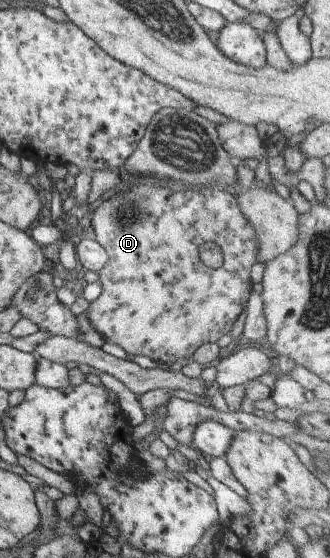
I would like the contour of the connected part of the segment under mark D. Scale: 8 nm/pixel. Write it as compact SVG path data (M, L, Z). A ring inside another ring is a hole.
M140 179L124 180L124 183L117 189L116 195L104 201L95 208L94 214L91 214L90 236L94 238L104 249L107 255L106 263L96 272L100 284L100 292L96 299L88 303L85 310L89 322L93 325L93 330L104 338L104 342L120 346L127 355L143 355L151 358L159 364L182 364L186 358L189 358L205 342L217 342L223 334L227 334L237 320L237 316L246 308L249 295L252 291L252 283L249 279L251 266L258 260L258 242L253 227L247 222L247 219L240 211L235 197L228 194L224 189L217 190L211 187L197 187L187 192L172 192L170 188L164 186L151 186L152 182L141 181ZM213 241L217 248L221 249L222 266L213 270L207 268L205 263L199 260L199 244Z

